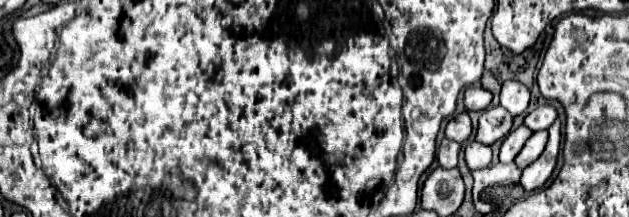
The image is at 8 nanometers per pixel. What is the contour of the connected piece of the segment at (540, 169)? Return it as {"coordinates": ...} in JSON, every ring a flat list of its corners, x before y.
{"coordinates":[[555,120,549,126,549,140,543,154,533,164,529,164,521,174,521,186,525,188,525,192,537,190,549,180,559,154,559,142,561,142,561,122]]}

